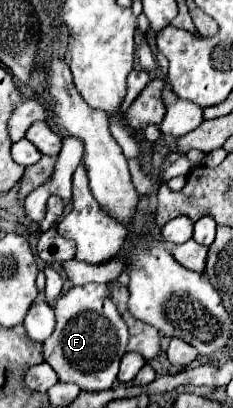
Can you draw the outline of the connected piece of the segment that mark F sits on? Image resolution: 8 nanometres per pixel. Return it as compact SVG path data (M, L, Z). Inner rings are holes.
M107 282L107 284L85 284L85 286L75 286L71 288L67 294L63 294L61 298L57 298L55 302L55 330L53 334L43 342L43 356L45 362L57 372L61 382L73 382L77 384L81 390L89 390L89 392L99 392L99 390L107 390L115 384L117 372L119 372L119 360L125 354L125 346L127 346L127 326L123 322L123 318L119 316L119 312L115 310L115 304L109 298L109 290L111 284L115 282Z

